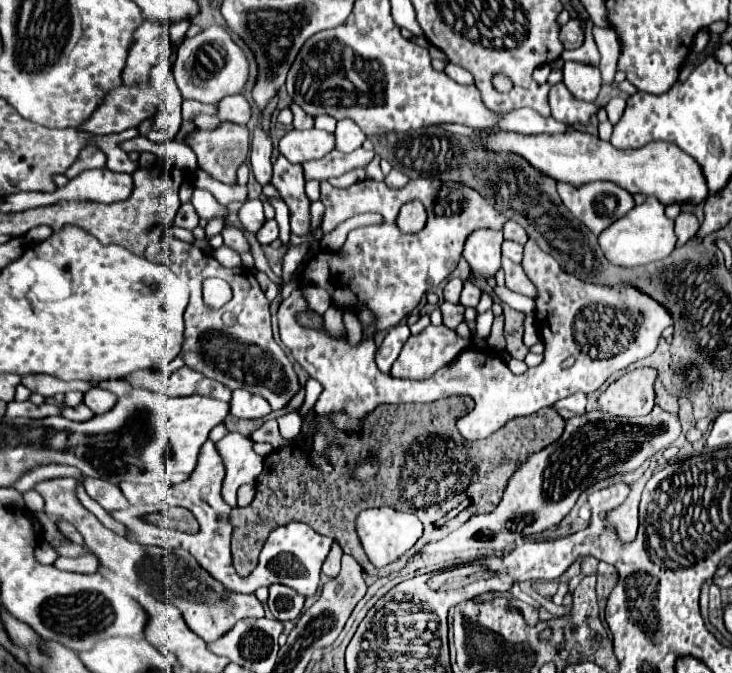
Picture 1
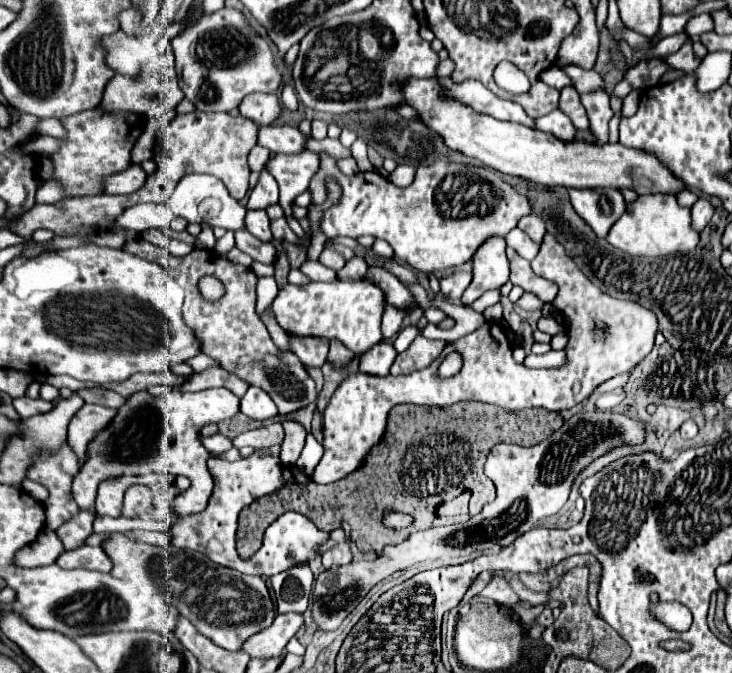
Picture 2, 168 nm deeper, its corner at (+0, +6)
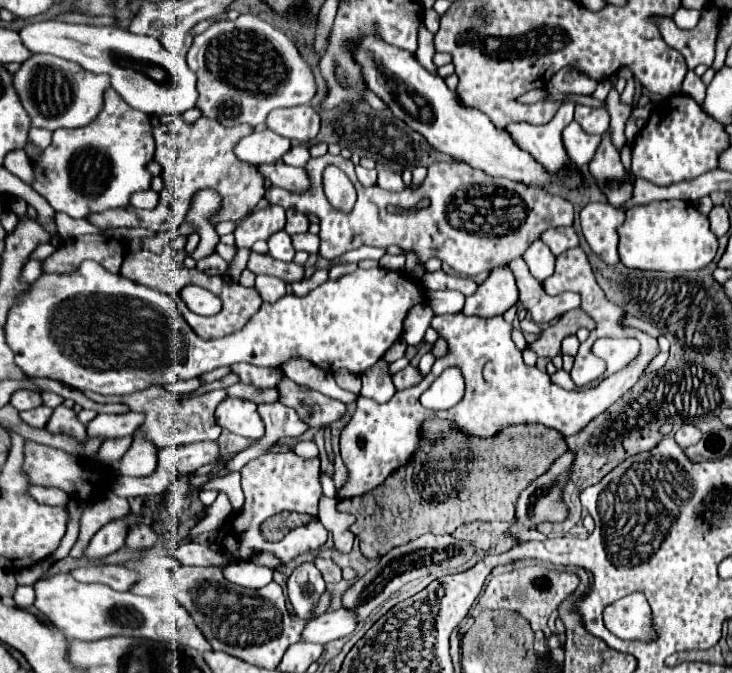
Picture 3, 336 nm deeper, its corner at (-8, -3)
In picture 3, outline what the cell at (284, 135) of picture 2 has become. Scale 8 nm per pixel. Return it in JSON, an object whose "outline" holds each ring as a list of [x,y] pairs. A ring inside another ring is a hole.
{"outline":[[[265,129],[265,131],[253,131],[251,135],[239,139],[233,151],[235,157],[245,163],[263,165],[279,161],[287,149],[289,149],[289,139]]]}

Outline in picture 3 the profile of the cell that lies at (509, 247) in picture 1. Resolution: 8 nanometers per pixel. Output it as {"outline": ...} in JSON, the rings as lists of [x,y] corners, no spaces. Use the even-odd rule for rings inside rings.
{"outline":[[[535,241],[525,253],[523,253],[525,263],[529,265],[531,275],[543,283],[547,277],[555,273],[555,255],[549,251],[549,247],[543,241]]]}

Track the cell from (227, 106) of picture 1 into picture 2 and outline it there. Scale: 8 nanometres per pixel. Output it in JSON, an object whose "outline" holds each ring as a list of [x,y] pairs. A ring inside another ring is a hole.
{"outline":[[[247,94],[247,98],[243,98],[243,102],[239,104],[239,112],[243,118],[265,126],[277,120],[281,112],[281,102],[275,94]]]}

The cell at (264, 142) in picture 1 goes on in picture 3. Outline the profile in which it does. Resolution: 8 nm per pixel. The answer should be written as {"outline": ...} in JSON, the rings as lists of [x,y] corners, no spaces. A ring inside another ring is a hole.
{"outline":[[[269,205],[267,209],[257,209],[247,215],[235,229],[237,247],[251,247],[255,241],[267,241],[275,231],[285,227],[285,209],[279,205]]]}

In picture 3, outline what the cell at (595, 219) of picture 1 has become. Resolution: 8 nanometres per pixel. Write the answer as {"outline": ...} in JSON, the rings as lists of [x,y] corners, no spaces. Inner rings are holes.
{"outline":[[[589,203],[581,211],[583,235],[593,249],[607,265],[617,265],[617,227],[625,221],[625,213],[609,203]]]}

